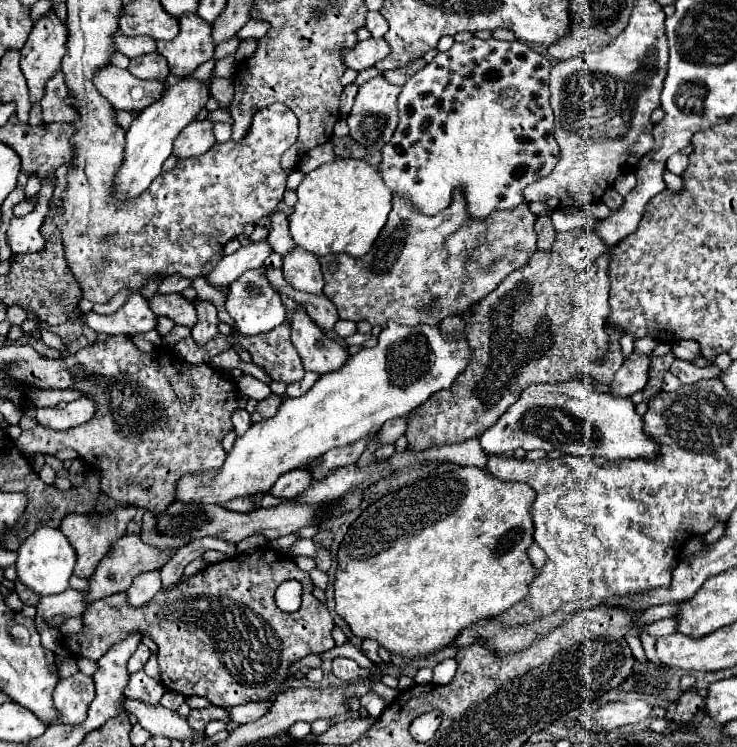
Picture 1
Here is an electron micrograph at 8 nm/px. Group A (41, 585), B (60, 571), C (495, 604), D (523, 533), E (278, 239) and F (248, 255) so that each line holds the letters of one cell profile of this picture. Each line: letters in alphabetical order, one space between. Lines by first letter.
A B
C D
E
F

